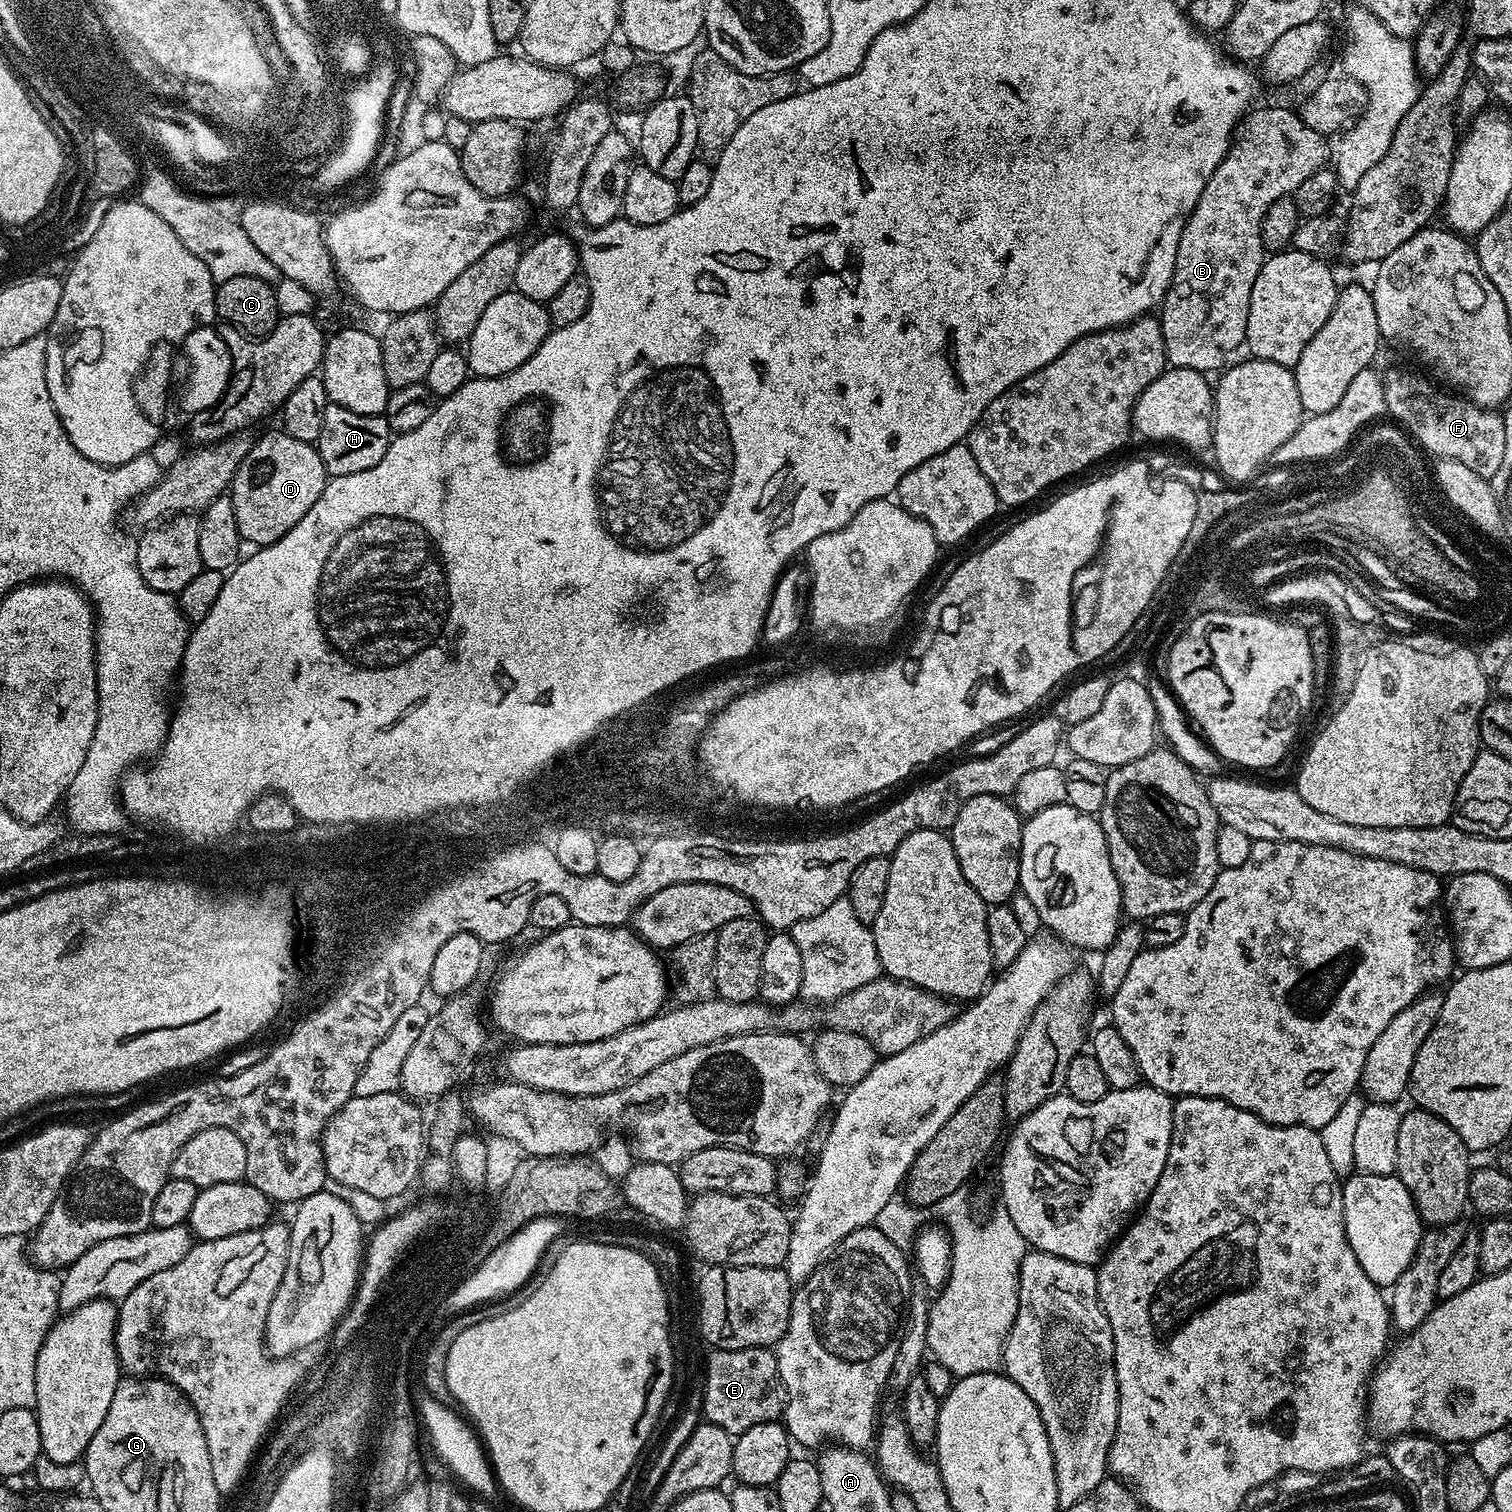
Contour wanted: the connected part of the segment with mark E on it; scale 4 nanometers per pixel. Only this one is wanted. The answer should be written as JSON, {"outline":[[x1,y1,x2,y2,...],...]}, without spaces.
{"outline":[[771,1347,709,1351,708,1373,704,1376,704,1416,710,1424,739,1434,762,1422,779,1421,782,1392,776,1375,776,1353]]}

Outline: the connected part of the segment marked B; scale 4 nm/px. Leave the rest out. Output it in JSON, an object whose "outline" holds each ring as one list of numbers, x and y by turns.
{"outline":[[1258,108,1243,117,1240,123,1236,125,1236,134,1232,138,1232,145,1228,147,1228,152,1222,158,1220,165,1214,170,1214,174,1210,174,1210,178,1206,182,1206,190,1202,190,1202,198,1198,198,1198,206,1194,206,1194,210,1184,223,1182,238,1178,238,1176,269,1172,275,1168,293,1164,296,1164,302,1158,309,1158,319,1162,326,1162,338,1166,342,1168,364,1173,368,1198,370,1205,374,1213,374,1212,372,1216,371,1216,373,1219,373,1225,367,1227,353,1245,343,1246,322,1250,318,1250,290,1254,290,1254,278,1258,278,1266,259,1266,249,1262,238,1262,230,1260,229,1262,218,1266,214,1266,210,1270,210,1270,206,1274,206,1274,202,1278,202,1278,198,1292,196,1296,188,1302,186,1302,182,1306,182,1306,178,1310,178,1310,174,1317,172,1325,163,1324,156,1320,153,1320,147,1323,146,1325,137,1310,126,1306,126,1306,122,1293,109,1291,112,1288,108]]}

